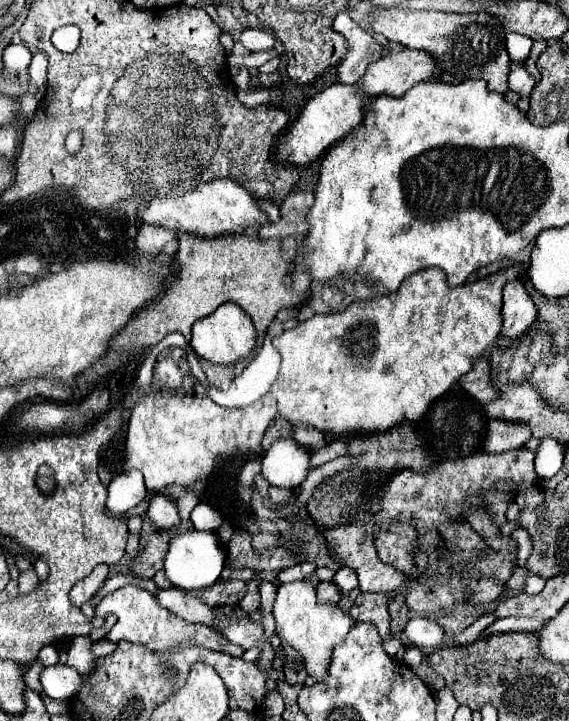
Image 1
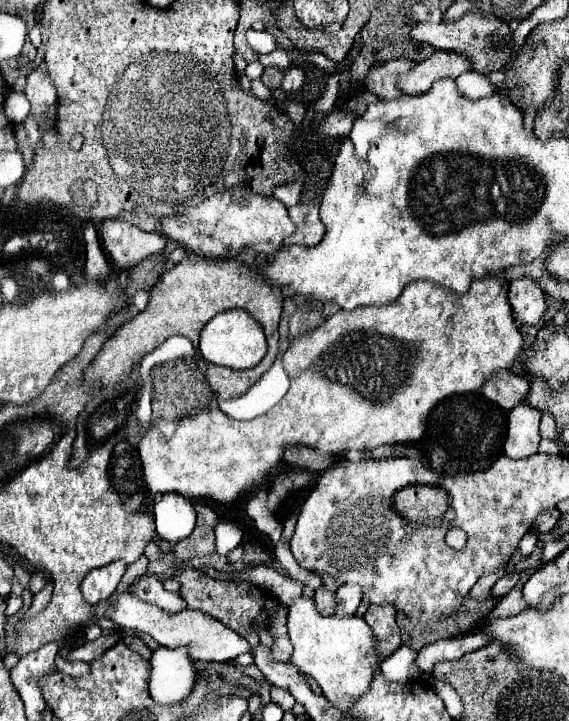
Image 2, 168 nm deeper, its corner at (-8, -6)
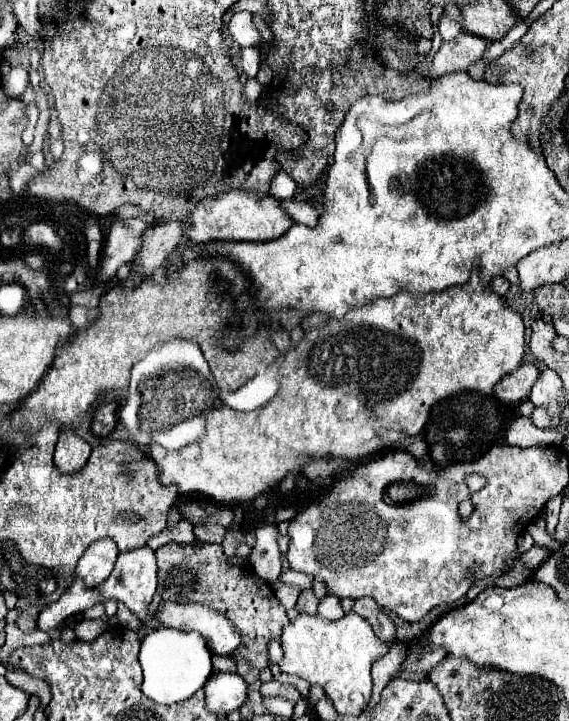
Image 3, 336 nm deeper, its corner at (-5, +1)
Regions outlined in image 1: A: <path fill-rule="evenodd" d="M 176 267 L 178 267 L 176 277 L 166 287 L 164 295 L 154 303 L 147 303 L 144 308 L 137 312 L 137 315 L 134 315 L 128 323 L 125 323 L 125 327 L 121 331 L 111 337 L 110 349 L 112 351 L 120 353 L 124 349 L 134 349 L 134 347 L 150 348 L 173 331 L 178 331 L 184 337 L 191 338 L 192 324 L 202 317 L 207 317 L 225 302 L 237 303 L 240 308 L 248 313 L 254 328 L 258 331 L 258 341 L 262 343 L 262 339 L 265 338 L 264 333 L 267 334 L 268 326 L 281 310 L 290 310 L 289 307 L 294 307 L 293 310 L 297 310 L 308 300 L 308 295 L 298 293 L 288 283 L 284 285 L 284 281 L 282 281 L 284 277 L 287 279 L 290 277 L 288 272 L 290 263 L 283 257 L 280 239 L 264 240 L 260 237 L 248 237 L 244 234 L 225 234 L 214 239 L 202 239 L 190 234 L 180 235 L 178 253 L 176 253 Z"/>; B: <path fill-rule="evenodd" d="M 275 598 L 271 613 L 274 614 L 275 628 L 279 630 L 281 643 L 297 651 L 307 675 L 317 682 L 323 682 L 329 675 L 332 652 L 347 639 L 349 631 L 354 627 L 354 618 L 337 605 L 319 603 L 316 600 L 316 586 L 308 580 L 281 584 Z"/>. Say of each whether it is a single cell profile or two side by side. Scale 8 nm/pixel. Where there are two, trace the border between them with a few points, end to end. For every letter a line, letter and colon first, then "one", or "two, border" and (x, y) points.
A: one
B: one

